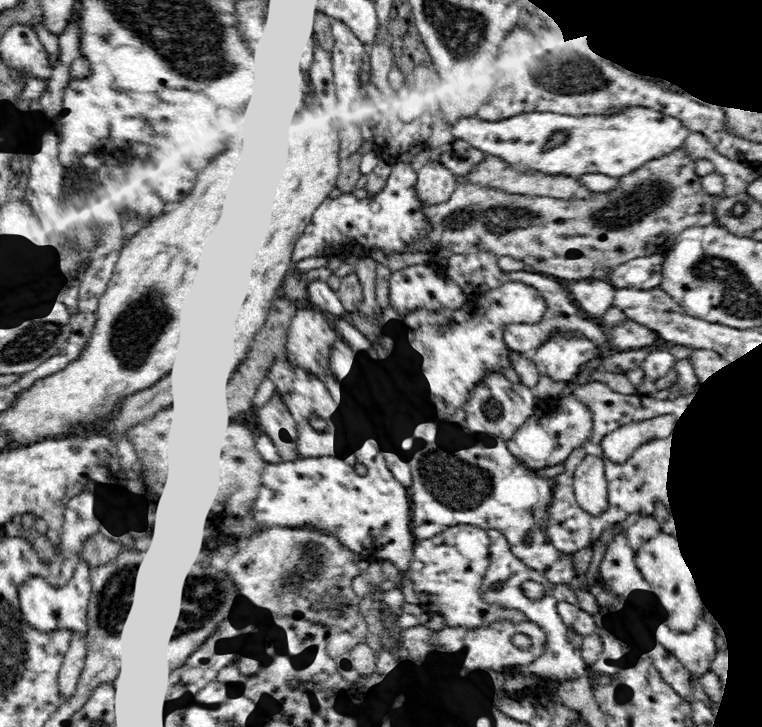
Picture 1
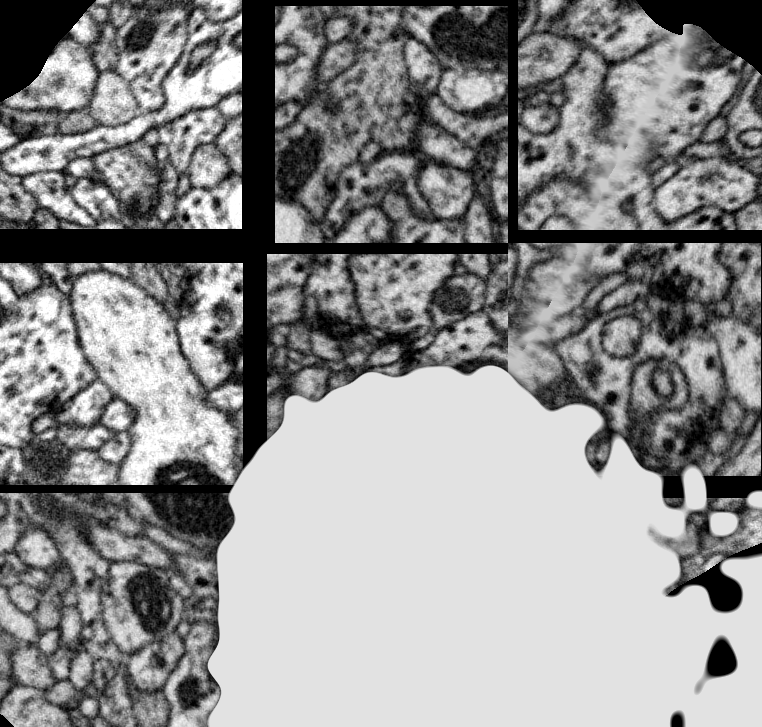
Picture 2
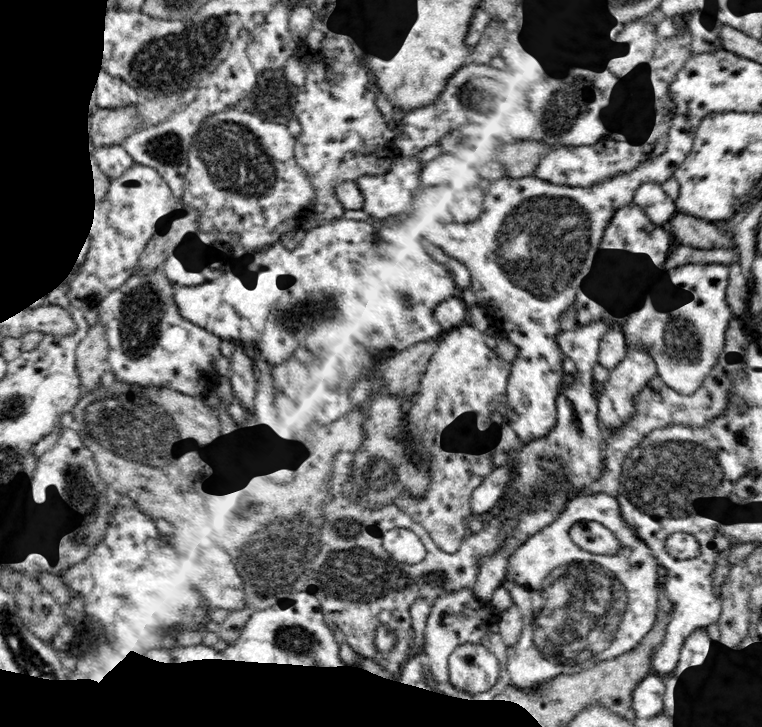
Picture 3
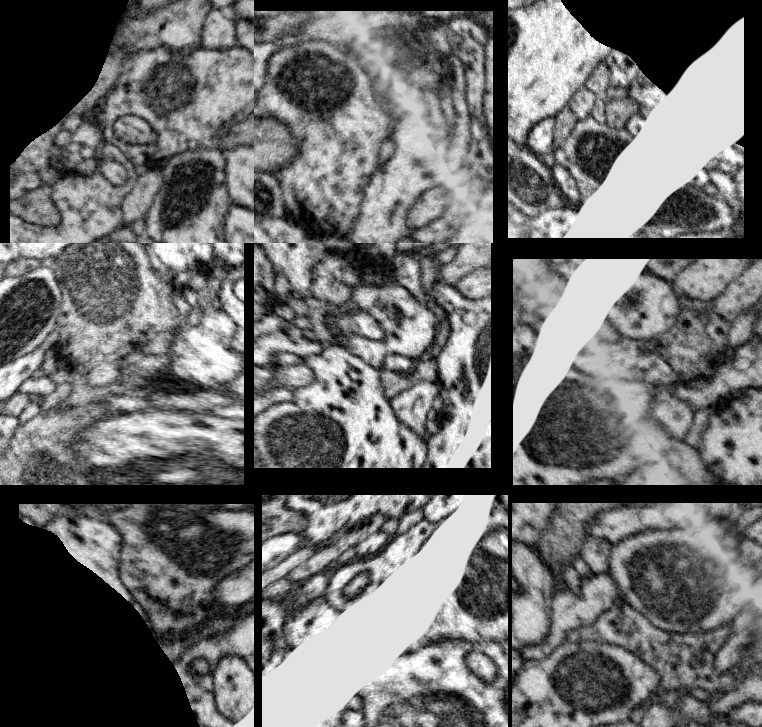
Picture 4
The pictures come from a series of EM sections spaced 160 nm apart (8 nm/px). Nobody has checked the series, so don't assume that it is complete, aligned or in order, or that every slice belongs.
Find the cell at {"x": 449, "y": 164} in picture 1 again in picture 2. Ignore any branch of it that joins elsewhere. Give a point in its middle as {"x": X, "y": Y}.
{"x": 182, "y": 135}

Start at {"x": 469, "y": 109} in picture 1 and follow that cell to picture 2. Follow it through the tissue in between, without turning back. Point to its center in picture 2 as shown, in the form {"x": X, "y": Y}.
{"x": 111, "y": 105}

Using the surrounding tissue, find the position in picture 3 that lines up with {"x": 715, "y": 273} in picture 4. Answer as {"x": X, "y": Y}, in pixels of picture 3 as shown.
{"x": 645, "y": 30}

